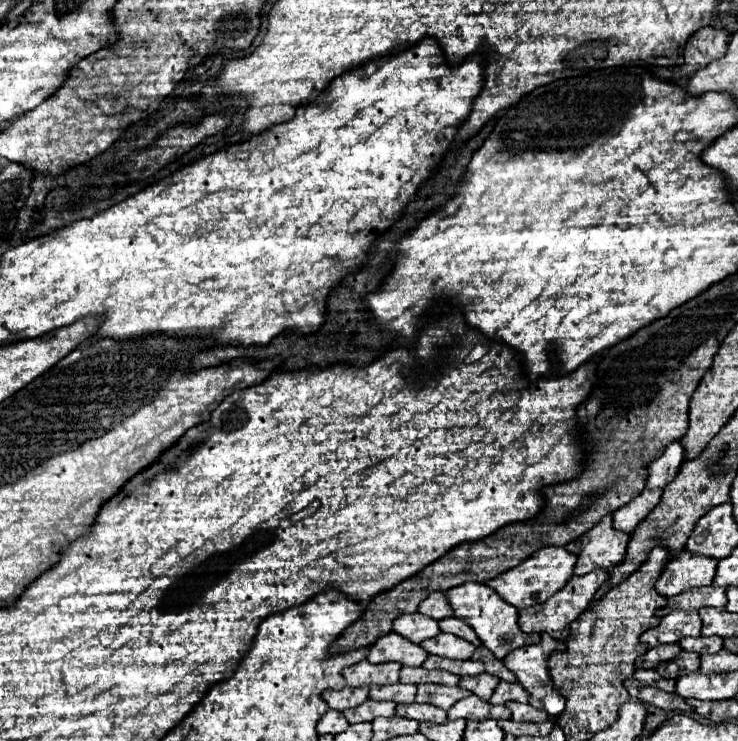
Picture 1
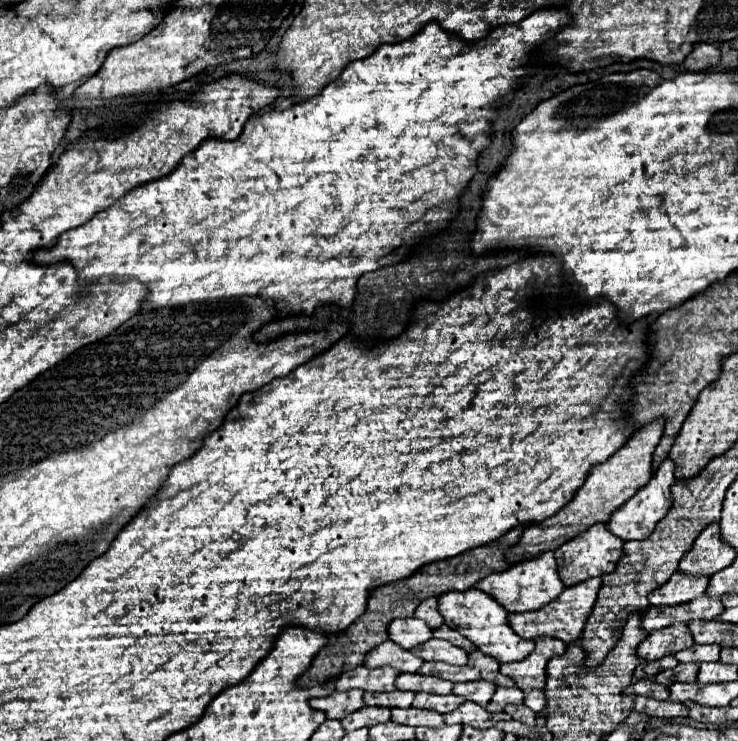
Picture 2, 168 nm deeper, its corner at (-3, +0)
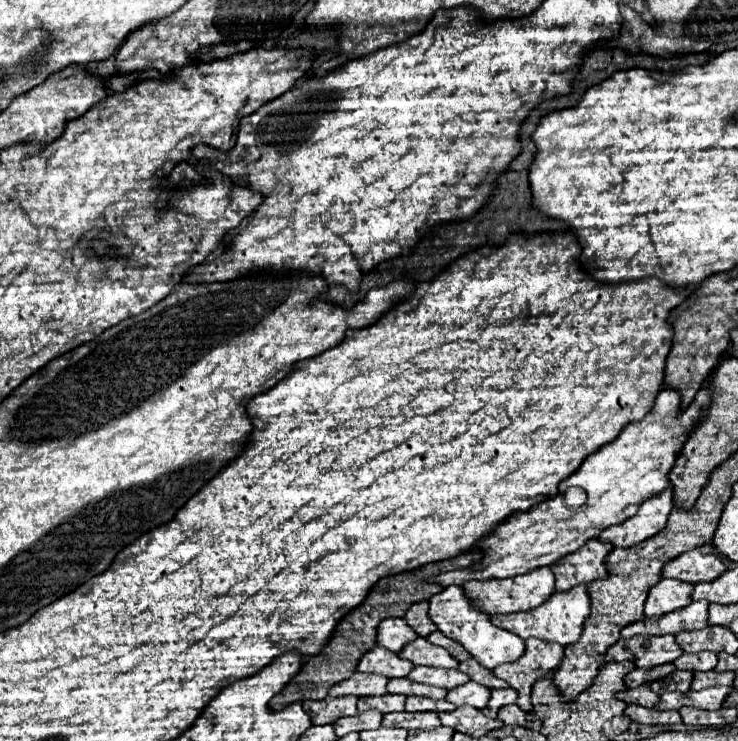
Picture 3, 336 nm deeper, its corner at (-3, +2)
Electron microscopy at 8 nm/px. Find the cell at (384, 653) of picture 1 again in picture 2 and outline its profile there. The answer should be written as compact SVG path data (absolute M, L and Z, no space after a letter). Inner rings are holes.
M385 640L383 644L379 644L375 650L371 650L365 656L365 666L367 668L379 668L379 666L391 666L397 672L409 672L415 674L421 668L423 660L415 658L415 654L411 654L409 650L403 650L401 646L395 646L395 642Z

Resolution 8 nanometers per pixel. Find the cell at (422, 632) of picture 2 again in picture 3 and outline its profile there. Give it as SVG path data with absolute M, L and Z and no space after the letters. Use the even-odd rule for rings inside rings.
M385 618L377 628L377 644L391 652L399 652L415 638L415 630L403 618Z

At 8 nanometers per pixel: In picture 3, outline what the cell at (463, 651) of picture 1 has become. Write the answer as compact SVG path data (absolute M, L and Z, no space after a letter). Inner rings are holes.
M415 638L411 644L407 644L401 652L401 658L407 658L413 664L423 666L437 666L437 668L457 668L459 662L445 650L435 644L431 644L427 638Z

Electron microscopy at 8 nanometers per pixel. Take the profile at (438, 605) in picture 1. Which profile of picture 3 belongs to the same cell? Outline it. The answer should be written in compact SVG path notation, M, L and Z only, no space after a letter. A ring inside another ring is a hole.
M421 600L421 602L415 602L415 604L407 610L407 614L405 614L405 622L407 622L411 628L415 628L415 632L417 632L419 636L423 636L423 638L427 638L433 630L437 630L435 622L429 620L427 610L429 610L429 602L427 602L427 600Z

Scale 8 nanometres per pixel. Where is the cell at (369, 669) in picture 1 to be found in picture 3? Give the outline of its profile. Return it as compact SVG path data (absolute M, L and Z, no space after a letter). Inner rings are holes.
M355 672L351 678L341 680L329 690L329 696L383 696L387 692L389 678L375 676L369 672Z

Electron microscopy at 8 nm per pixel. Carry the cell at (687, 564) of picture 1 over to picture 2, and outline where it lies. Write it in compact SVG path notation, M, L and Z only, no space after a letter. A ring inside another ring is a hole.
M675 572L667 584L659 586L649 594L651 606L677 606L691 602L705 594L709 578L695 578L691 574L679 574Z

